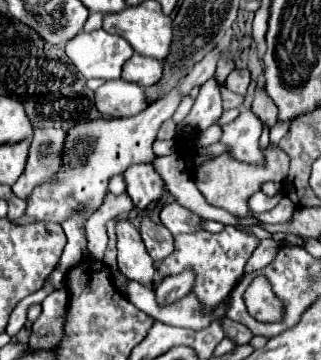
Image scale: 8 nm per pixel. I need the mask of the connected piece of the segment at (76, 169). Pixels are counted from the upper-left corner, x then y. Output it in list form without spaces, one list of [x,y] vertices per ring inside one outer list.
[[[178,86],[174,90],[170,90],[166,96],[158,98],[154,104],[150,104],[144,112],[130,116],[130,118],[98,118],[86,124],[78,124],[74,128],[68,130],[66,142],[64,142],[64,164],[66,168],[62,168],[58,172],[58,184],[42,184],[38,186],[26,200],[26,216],[30,220],[40,222],[62,222],[66,220],[72,210],[76,208],[86,208],[88,214],[92,214],[94,210],[98,210],[98,206],[104,202],[104,196],[108,192],[108,180],[114,174],[124,174],[124,170],[132,164],[140,164],[140,162],[152,162],[154,160],[154,152],[152,152],[152,142],[156,140],[156,132],[160,128],[160,124],[168,118],[172,118],[172,114],[176,112],[178,104],[182,102],[182,92],[178,92]]]

